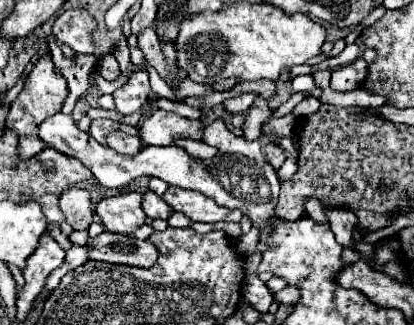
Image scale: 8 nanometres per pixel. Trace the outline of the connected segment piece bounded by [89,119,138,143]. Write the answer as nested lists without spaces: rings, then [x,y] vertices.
[[[93,119],[93,121],[91,121],[89,135],[91,135],[91,137],[95,137],[99,143],[103,143],[105,135],[109,135],[109,133],[113,131],[123,131],[132,136],[138,135],[138,130],[135,127],[120,124],[115,121],[111,121],[111,119]]]

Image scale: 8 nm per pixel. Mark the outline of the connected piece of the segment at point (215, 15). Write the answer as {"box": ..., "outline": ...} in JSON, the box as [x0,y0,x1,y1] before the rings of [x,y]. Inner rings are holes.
{"box":[177,3,325,85],"outline":[[[235,3],[221,11],[199,11],[183,19],[177,47],[177,65],[187,71],[189,79],[213,85],[221,79],[237,77],[239,81],[277,81],[283,67],[307,63],[317,57],[325,43],[325,29],[303,13],[287,15],[267,3]]]}

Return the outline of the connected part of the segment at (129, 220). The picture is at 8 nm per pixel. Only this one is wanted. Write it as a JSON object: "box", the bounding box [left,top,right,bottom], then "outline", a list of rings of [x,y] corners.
{"box":[95,193,145,233],"outline":[[[123,193],[115,197],[105,197],[97,203],[95,215],[111,233],[131,233],[145,223],[145,213],[141,209],[139,193]]]}

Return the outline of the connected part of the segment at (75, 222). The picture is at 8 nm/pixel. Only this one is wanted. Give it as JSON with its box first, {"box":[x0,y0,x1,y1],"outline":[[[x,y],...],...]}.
{"box":[59,187,93,231],"outline":[[[77,187],[65,189],[61,193],[59,205],[61,205],[61,211],[65,215],[65,221],[73,229],[85,231],[91,225],[91,221],[93,221],[93,205],[91,205],[89,191],[77,189]]]}

